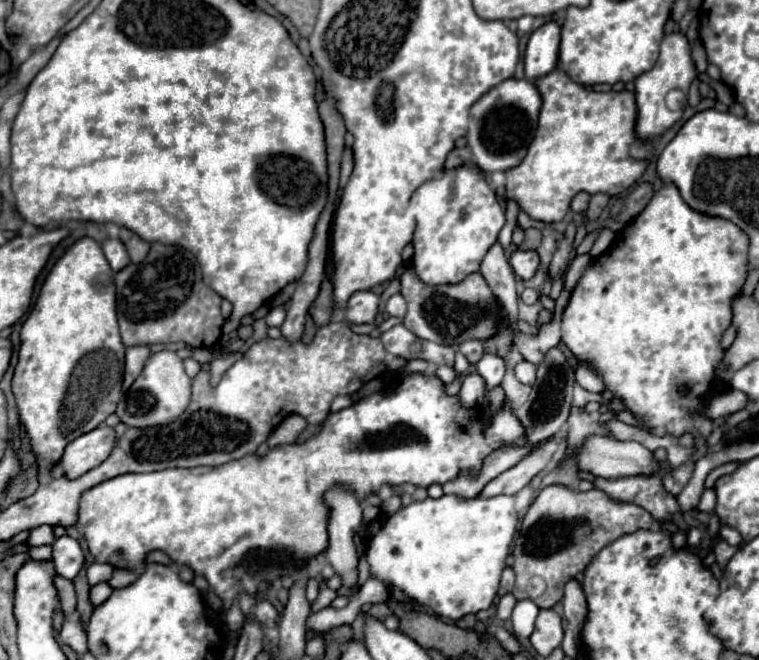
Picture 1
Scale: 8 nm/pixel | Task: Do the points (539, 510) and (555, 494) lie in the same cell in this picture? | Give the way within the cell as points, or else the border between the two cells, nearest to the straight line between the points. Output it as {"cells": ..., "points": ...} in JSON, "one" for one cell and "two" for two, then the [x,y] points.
{"cells":"one","points":[[547,496]]}

